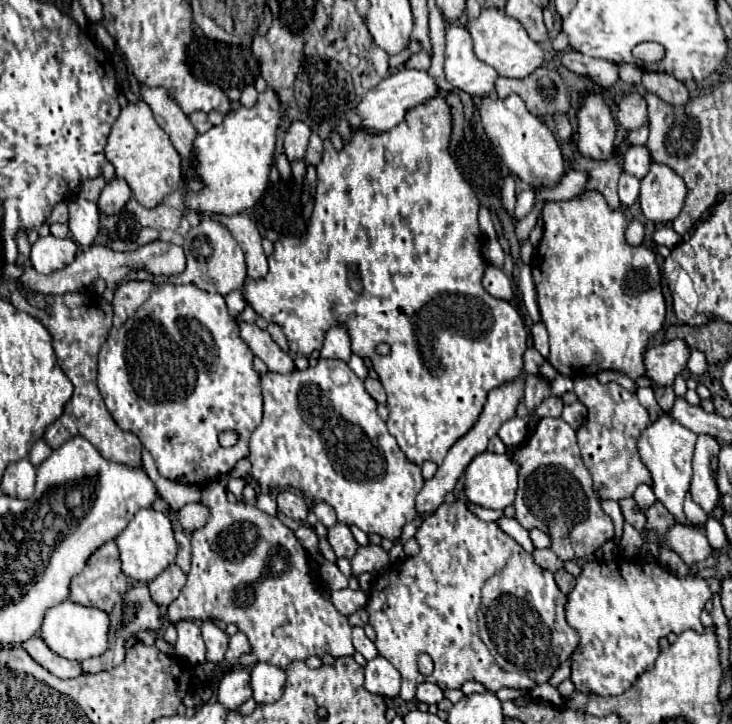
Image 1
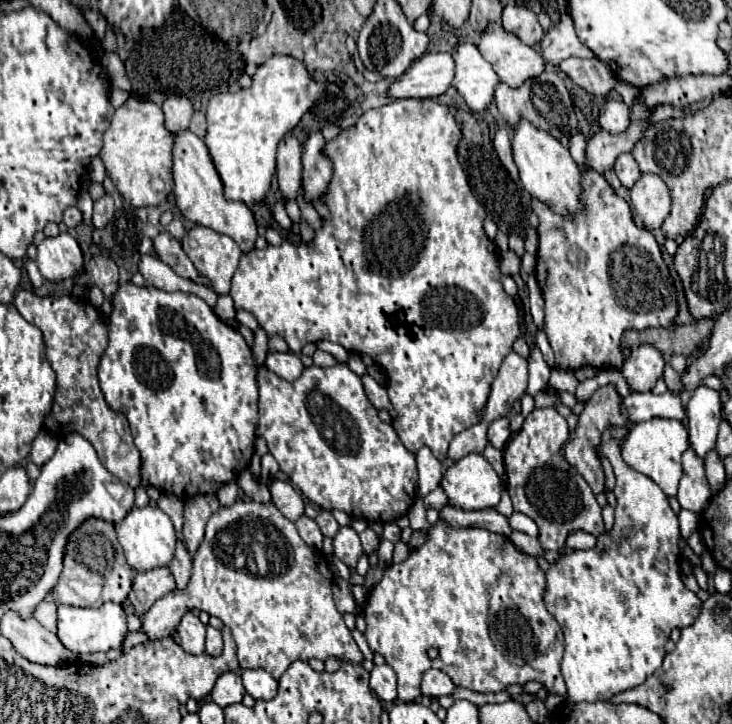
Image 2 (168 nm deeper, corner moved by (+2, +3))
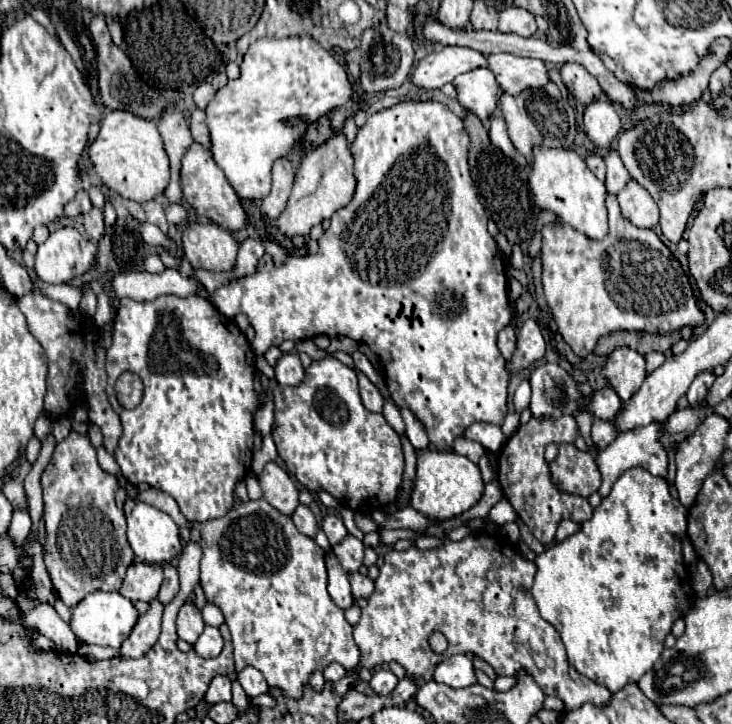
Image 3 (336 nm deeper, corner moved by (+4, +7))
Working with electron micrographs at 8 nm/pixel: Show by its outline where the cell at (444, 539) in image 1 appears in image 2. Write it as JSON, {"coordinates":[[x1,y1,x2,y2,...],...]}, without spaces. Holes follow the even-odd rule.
{"coordinates":[[440,519,428,529,422,547,414,549,406,561,390,565,380,583,370,591,364,605,364,619,368,623,364,635,370,649,380,653,396,671,400,701,414,701,420,697,420,681,426,673,428,647,438,649,436,669,448,673,452,683,458,687,480,693,498,693,512,683,524,685,528,681,542,681,550,693,566,697,566,685,560,673,564,635,558,621,544,605,544,591,546,573,540,569,538,561,522,553,506,535,490,533,480,527,452,527,448,521]]}

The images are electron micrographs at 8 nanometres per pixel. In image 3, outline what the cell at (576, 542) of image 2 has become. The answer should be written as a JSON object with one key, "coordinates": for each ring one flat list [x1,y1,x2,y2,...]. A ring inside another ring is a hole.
{"coordinates":[[562,521,558,525,558,531,556,531,556,541,564,541,564,537,570,537,572,533,576,533,576,529,580,529,578,523,574,523,574,521]]}

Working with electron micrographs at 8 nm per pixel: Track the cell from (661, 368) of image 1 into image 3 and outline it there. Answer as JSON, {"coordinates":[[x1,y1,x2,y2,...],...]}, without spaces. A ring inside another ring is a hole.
{"coordinates":[[618,347,614,349,604,367,602,367,602,377,608,379,610,387,616,391,616,395,622,401,628,401,632,393,642,385,646,377,646,367,644,367,644,357,628,347]]}

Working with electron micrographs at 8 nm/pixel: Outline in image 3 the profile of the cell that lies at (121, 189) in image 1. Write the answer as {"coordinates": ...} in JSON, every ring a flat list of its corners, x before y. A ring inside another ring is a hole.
{"coordinates":[[92,207,86,215,84,215,84,229,88,233,88,237,92,241,98,241,104,235,104,215,100,209]]}

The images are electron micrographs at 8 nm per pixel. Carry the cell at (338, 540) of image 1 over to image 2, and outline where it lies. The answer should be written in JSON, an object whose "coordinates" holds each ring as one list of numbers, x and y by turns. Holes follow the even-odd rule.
{"coordinates":[[340,527,334,535,334,553,342,559,348,567,356,567,358,557,362,555,358,533,352,527]]}

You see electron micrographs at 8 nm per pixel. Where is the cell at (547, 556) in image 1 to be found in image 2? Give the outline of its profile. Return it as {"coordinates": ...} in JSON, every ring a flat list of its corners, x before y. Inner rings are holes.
{"coordinates":[[514,531,514,533,510,535,510,539,514,541,514,545,516,545,522,553,532,555,532,557,544,557,544,549,542,549,542,545,540,545,540,541,538,541,536,537,530,537,530,535,526,535,526,533]]}

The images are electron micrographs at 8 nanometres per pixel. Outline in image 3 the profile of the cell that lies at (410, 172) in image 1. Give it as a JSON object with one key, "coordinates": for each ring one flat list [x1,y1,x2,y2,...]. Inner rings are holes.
{"coordinates":[[404,101,398,103,390,109,382,109,374,115,368,117,366,125,358,129,358,137,354,143,350,143,352,155,354,155,354,165,356,165,356,193,352,197,352,201,338,209,332,215,332,223,330,229,320,237,320,249,316,255,306,255,306,257,296,257,296,255,288,255,286,263,276,267,272,263,272,259,268,255,264,255,264,261,260,265,260,269,254,275,236,279,220,289,216,289,214,293,208,293,202,283,192,275,192,277,182,277,178,271,174,269,166,269,160,275,152,275,148,271,132,271,132,273,118,273,114,277,110,277,104,283,104,293,112,299,124,299,130,297,134,301,152,301,160,295,178,295,178,297,190,297,190,295,200,295,212,301,212,305,224,315,224,317,234,317,238,313,244,313,254,331,256,337,252,339,252,349,258,357,262,357,268,347,272,345,280,345,282,341,290,339,290,341,302,341,302,339,312,339,316,335,328,335,328,337,336,337,336,335,344,335,350,337,354,341,366,343,382,361,384,365,384,379,386,379,386,387,390,397,394,399,394,403,398,407,408,407,426,427,428,439,436,449,452,449,452,443,456,437,462,435,462,431,472,425,472,423,494,423,494,425,502,425,504,417,506,417,506,389,508,389,508,369,506,369,506,361,504,357,500,357,500,351,496,349,496,337,498,331,504,329,506,325,510,325,510,305,508,305,508,291,506,291,506,273,504,273,504,261,502,255,496,247,494,237,488,233,486,223,488,223,488,215,482,207,482,203,478,201,478,193,470,175,470,167,468,167,468,133,464,129,464,123,460,117,456,117,446,105,434,105,438,101]]}

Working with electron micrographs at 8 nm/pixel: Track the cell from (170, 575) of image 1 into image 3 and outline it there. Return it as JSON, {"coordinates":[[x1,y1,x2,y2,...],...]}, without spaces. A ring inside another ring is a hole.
{"coordinates":[[132,563,126,571,120,595,130,601,152,601,162,585,162,565]]}

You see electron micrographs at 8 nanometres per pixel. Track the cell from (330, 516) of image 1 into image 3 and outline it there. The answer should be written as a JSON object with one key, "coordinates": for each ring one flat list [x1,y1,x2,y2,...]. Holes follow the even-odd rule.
{"coordinates":[[326,515,322,521,322,529,324,529,330,545,338,545,348,535,348,531,338,515]]}

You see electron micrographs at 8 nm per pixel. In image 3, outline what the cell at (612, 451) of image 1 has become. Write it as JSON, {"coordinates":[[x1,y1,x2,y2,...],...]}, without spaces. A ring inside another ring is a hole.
{"coordinates":[[570,443,558,445,558,457,548,463,548,467,552,483,562,493,590,497,594,491,598,491,602,481,594,457]]}

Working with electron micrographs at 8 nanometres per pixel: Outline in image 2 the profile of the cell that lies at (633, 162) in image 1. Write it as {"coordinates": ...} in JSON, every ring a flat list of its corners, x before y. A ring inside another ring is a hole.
{"coordinates":[[622,153,622,157,618,157,618,161,614,163,614,171,616,171,620,183,622,183,624,187,628,187,628,189,630,189,630,187,638,181,638,177,642,175,640,169,638,169,638,163,636,163,634,157,632,157,632,153]]}

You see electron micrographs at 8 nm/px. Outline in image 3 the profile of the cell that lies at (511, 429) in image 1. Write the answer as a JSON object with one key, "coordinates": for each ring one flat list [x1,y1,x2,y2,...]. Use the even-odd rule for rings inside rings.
{"coordinates":[[474,423,474,425,464,429,462,437,480,443,486,451,492,451,492,453,500,451,500,447,502,447,502,443,506,439,502,429,498,425,490,425,490,423]]}

